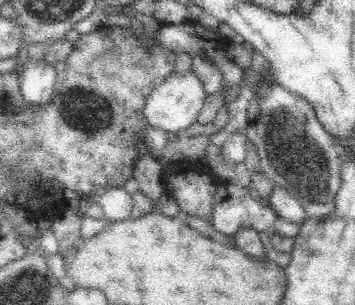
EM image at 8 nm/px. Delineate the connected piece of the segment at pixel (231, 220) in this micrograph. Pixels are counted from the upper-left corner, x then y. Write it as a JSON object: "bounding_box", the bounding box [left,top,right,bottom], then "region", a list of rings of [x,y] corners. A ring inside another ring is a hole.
{"bounding_box":[212,182,278,238],"region":[[[222,182],[212,203],[212,225],[227,237],[232,238],[241,228],[265,232],[273,226],[278,213],[271,205],[250,197],[242,185]]]}

